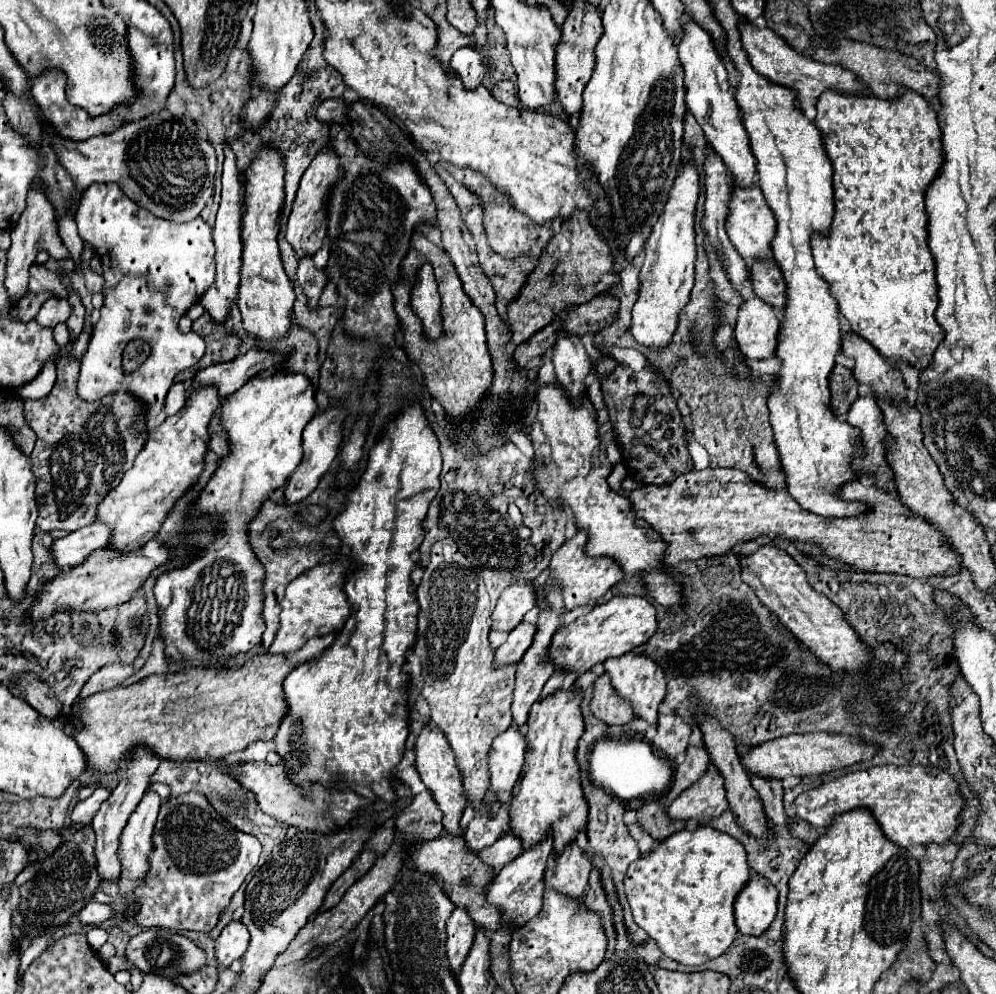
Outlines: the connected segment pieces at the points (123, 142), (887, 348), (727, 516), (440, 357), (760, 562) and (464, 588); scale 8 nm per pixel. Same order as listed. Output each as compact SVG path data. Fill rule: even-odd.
M168 110L144 116L142 120L120 126L112 134L94 136L84 142L54 140L54 150L80 192L94 182L114 182L150 214L176 224L200 216L214 192L214 146L200 136L192 118L174 116Z
M834 90L824 92L818 98L818 116L814 120L814 124L820 128L822 132L822 140L824 140L824 148L828 152L828 158L832 160L834 166L834 204L836 204L836 212L834 212L834 222L830 228L828 236L814 236L812 240L812 254L814 254L814 264L818 274L830 282L832 286L832 294L840 304L840 312L846 316L846 320L850 322L850 328L854 334L858 334L860 338L864 338L866 342L870 342L880 356L894 360L896 364L908 364L914 366L916 370L926 370L932 362L934 350L938 348L938 344L944 340L942 328L936 324L934 312L938 308L938 284L936 284L936 276L934 276L934 258L930 254L930 248L926 244L928 238L928 214L924 208L924 194L926 188L930 186L930 182L938 176L942 162L944 162L944 152L942 152L942 132L938 128L936 122L936 112L930 108L930 104L916 92L906 92L902 98L898 100L878 100L874 96L850 96L850 94L840 94Z
M616 464L612 474L608 476L608 484L614 492L630 498L630 504L634 506L634 514L642 518L646 524L650 524L666 542L666 552L664 552L664 566L674 566L680 560L698 560L702 556L716 556L732 550L738 542L748 542L758 536L768 536L776 534L788 540L812 540L822 546L822 550L836 560L842 560L858 570L868 570L868 572L892 572L892 574L906 574L912 578L930 578L930 576L946 576L950 574L952 568L960 568L960 556L956 550L946 542L946 536L932 526L928 520L924 520L918 514L912 514L910 508L906 508L894 488L876 488L874 484L866 480L856 480L848 482L842 488L844 500L858 500L866 502L870 506L870 512L864 516L858 516L856 520L834 520L826 522L818 518L816 514L810 514L802 510L796 500L788 494L786 488L782 490L768 490L756 482L752 482L742 470L726 470L726 468L706 468L706 470L694 470L684 476L678 476L672 484L666 486L640 486L632 492L622 490L622 480L626 478L626 468L624 464Z
M416 230L414 236L410 238L410 248L402 260L402 274L394 282L392 294L394 294L394 310L402 326L402 342L404 342L402 346L410 362L420 368L424 386L430 392L430 396L438 400L450 416L462 418L468 406L478 404L484 392L492 384L492 360L486 348L484 316L478 308L474 308L472 300L462 290L460 278L454 270L450 256L444 250L440 250L436 244L432 244L424 234L420 234L420 230ZM422 264L432 264L438 282L438 292L442 298L440 316L442 316L444 334L436 340L428 340L424 336L422 320L410 308L410 292Z
M772 544L760 546L756 552L744 556L736 554L742 568L742 582L754 588L760 602L790 630L800 644L804 644L812 654L816 654L822 662L828 662L834 670L856 670L866 666L868 648L856 636L856 632L846 624L840 608L832 604L824 594L816 592L808 580L804 570L780 548Z
M444 538L432 546L430 564L418 588L418 632L414 654L422 662L422 696L430 706L430 720L450 740L458 768L464 776L464 794L480 808L488 788L488 752L492 740L510 728L516 664L494 668L494 650L488 640L490 596L482 576L466 560L454 540Z

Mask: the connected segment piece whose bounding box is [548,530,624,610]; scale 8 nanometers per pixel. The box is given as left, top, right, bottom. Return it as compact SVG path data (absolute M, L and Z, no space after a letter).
M578 530L574 538L566 540L560 546L560 550L552 556L552 562L550 562L548 582L550 584L562 584L562 588L564 588L562 596L566 602L566 610L574 610L578 606L588 604L590 600L602 598L608 588L612 588L616 582L620 582L624 578L622 566L616 560L606 558L606 556L598 556L598 558L586 556L586 544L588 544L586 532Z

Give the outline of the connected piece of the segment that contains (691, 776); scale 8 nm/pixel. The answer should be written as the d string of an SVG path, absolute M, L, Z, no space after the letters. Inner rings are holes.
M688 746L682 762L676 768L676 776L674 776L674 784L670 788L670 792L666 794L666 802L670 804L682 790L686 790L688 786L692 786L708 768L708 752L706 748L700 746Z

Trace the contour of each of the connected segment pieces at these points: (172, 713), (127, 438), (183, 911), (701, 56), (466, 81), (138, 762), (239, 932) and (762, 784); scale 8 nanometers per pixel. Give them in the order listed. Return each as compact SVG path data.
M260 654L246 660L238 668L206 668L192 666L176 674L154 674L136 684L104 690L88 696L76 704L76 714L84 722L82 730L72 730L74 740L80 744L88 758L88 766L98 774L116 772L120 760L134 744L152 748L160 758L168 760L222 760L228 754L246 750L256 740L272 740L278 732L282 716L286 716L286 696L282 692L282 680L294 668L286 656Z
M70 354L62 356L52 392L40 400L24 400L26 422L36 434L36 446L30 454L36 480L36 526L44 532L54 528L74 532L90 526L96 520L96 504L120 484L148 438L142 400L126 392L114 392L86 404L78 400L78 372L80 360Z
M200 792L170 798L160 806L152 842L154 848L148 856L150 870L134 894L140 902L136 924L168 930L210 932L234 892L258 864L262 850L254 836L234 828Z
M688 18L682 20L682 38L678 44L678 58L686 72L684 84L686 84L688 110L694 114L694 118L702 126L706 140L714 146L718 156L724 160L734 182L738 186L752 186L754 176L756 176L756 164L750 150L748 132L742 126L740 108L734 100L734 88L728 84L726 66L714 46L712 36L694 20L688 20Z
M460 48L448 62L448 72L458 74L466 90L474 90L480 86L482 78L488 74L488 66L484 64L480 50Z
M134 752L134 760L130 760L130 764L126 764L126 774L120 780L120 784L114 788L114 792L110 794L110 798L102 804L102 808L98 810L98 814L92 820L92 828L96 832L96 858L98 858L98 870L100 876L106 878L106 882L114 882L120 876L120 858L118 858L118 850L120 850L120 834L130 818L130 814L134 812L134 808L138 806L138 802L142 800L146 788L150 786L150 776L156 772L160 760L158 756L150 756L150 752Z
M230 922L220 938L216 940L216 960L218 960L218 968L226 970L234 960L238 960L250 942L250 932L242 922Z
M750 774L750 782L758 796L764 800L762 804L768 818L772 818L776 826L788 826L790 818L786 818L782 806L782 782L776 778L760 778L756 774Z

